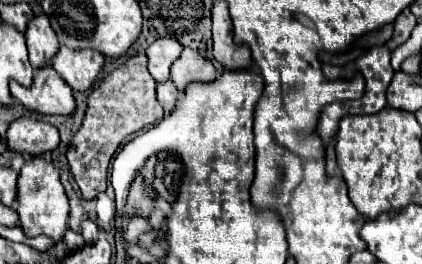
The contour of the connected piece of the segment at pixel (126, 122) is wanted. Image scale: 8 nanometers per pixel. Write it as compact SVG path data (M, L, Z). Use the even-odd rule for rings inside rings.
M137 53L115 71L103 75L87 99L87 111L81 129L71 137L67 161L85 199L97 197L107 189L107 169L129 135L163 119L163 107L155 97L155 79L147 71L147 55Z

